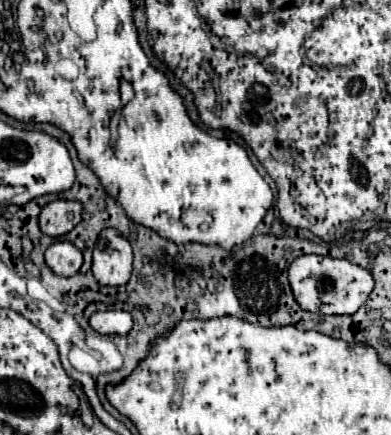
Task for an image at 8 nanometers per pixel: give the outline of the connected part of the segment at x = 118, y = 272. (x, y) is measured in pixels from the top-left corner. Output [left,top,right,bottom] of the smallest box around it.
[93,228,133,286]

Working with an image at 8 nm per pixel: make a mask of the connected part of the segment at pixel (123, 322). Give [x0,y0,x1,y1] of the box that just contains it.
[89,310,133,336]

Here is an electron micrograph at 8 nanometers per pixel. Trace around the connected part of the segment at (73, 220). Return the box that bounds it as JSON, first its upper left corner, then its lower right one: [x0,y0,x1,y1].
[39,200,83,236]

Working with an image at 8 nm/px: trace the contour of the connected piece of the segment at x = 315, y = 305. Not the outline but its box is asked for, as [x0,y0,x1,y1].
[289,254,373,314]

